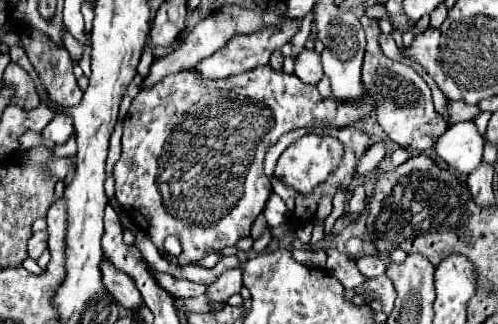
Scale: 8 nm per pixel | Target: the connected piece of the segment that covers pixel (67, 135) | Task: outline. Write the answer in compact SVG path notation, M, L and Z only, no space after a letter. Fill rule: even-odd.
M53 117L51 123L41 131L41 135L55 145L65 145L73 137L73 119Z

